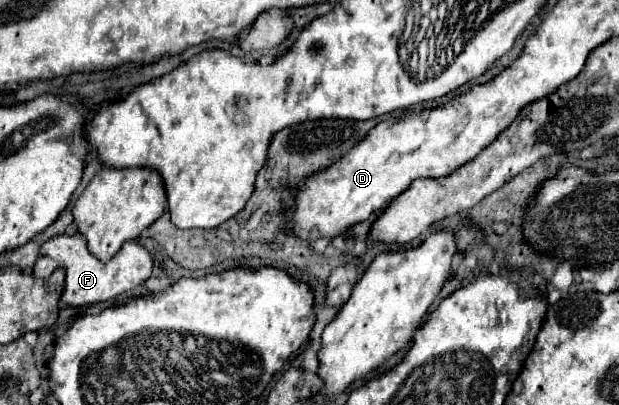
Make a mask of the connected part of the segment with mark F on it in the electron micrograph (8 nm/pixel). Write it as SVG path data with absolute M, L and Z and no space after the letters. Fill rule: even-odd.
M62 233L60 237L52 237L52 241L44 243L44 249L40 249L40 257L36 259L34 275L48 277L58 267L62 267L66 271L66 287L62 293L62 301L68 305L80 307L80 305L88 305L88 303L108 301L124 291L130 291L132 287L138 287L140 283L144 283L152 273L152 255L138 241L128 241L110 261L102 263L96 257L92 257L82 233L72 233L72 235Z

